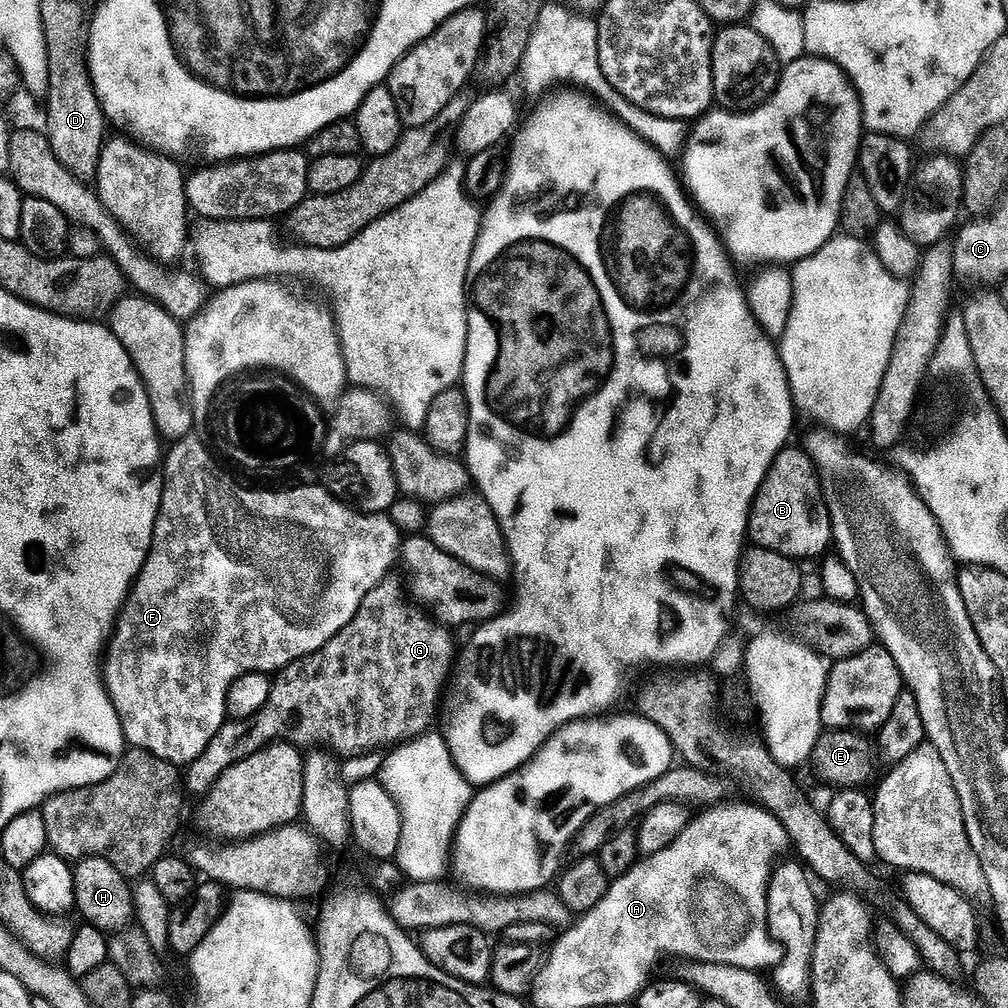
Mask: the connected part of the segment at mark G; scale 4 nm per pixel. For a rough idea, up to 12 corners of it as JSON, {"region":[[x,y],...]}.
{"region":[[390,574],[187,765],[269,744],[367,756],[423,736],[451,631]]}

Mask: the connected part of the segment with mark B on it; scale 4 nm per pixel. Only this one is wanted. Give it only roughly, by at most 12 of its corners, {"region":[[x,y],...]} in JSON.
{"region":[[779,452],[757,489],[746,536],[803,562],[827,550],[818,469]]}

